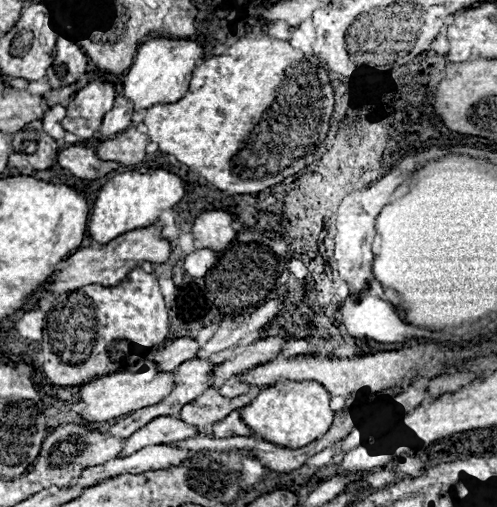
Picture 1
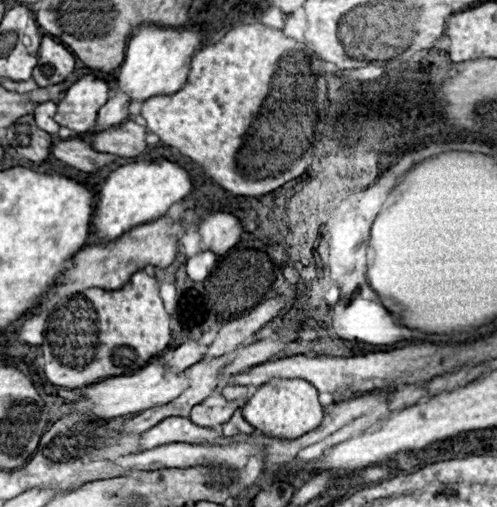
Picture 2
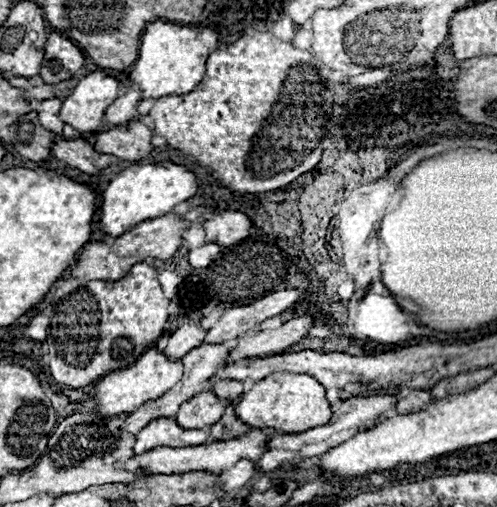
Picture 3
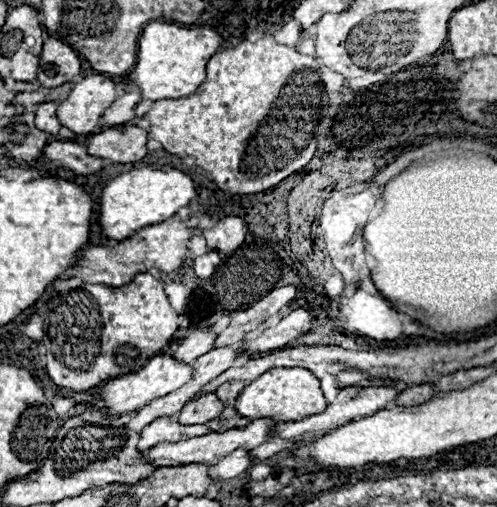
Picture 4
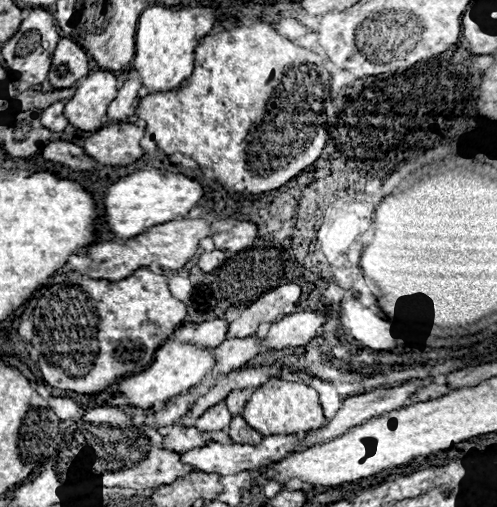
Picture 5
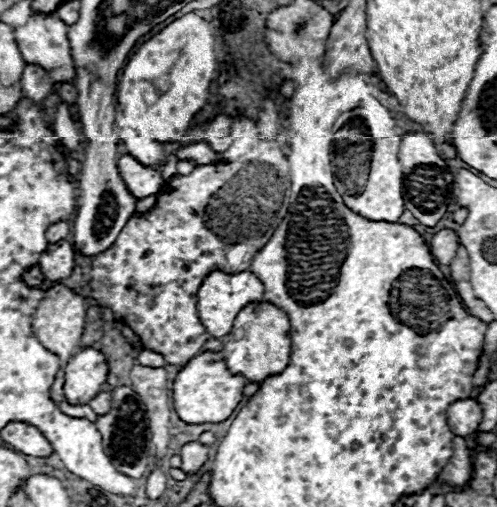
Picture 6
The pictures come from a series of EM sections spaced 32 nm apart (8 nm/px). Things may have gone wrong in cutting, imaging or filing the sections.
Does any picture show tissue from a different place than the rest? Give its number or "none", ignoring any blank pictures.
6

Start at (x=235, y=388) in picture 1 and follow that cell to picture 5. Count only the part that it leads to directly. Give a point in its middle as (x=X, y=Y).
(x=236, y=402)

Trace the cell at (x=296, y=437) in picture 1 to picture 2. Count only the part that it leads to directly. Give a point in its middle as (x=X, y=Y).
(x=281, y=408)

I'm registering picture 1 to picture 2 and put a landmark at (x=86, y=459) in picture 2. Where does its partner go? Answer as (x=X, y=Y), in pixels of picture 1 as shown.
(x=83, y=464)

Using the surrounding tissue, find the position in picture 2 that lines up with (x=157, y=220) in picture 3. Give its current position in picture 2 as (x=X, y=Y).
(x=156, y=221)

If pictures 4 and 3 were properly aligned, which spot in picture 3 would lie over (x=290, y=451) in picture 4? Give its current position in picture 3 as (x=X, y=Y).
(x=294, y=463)

